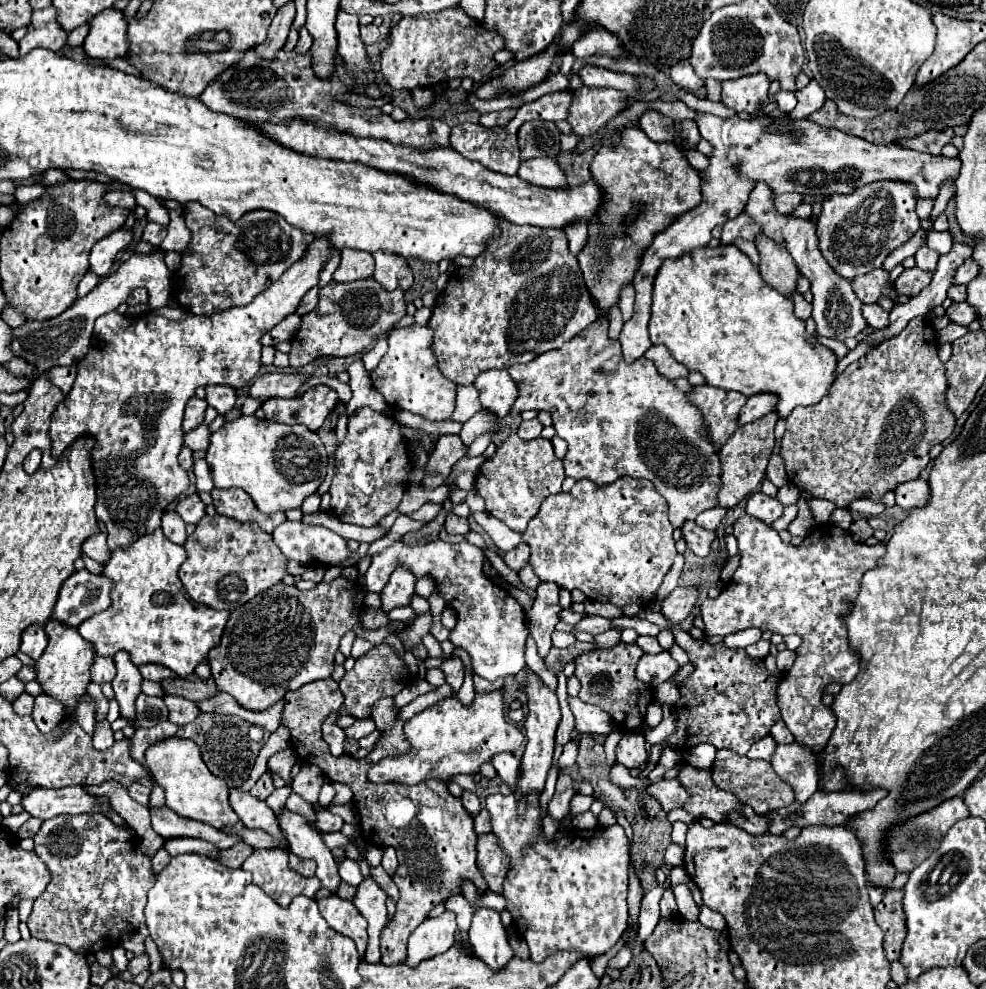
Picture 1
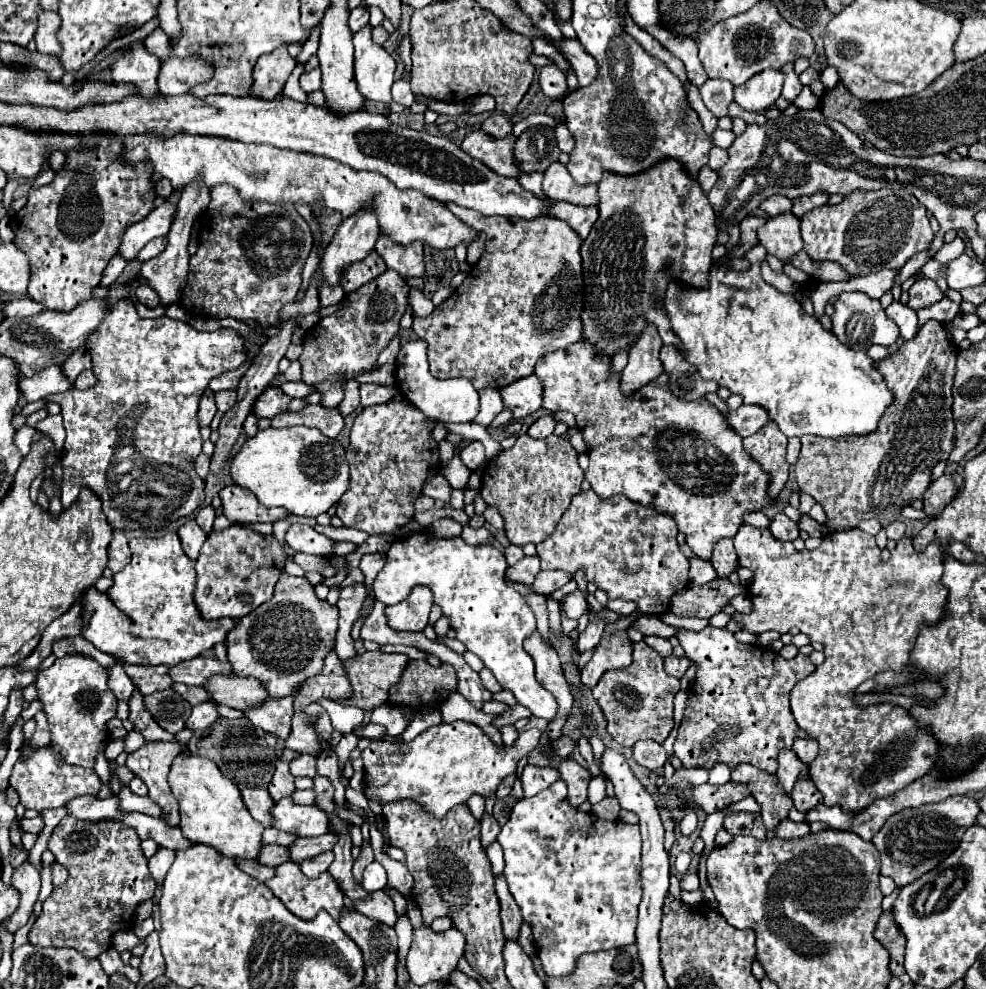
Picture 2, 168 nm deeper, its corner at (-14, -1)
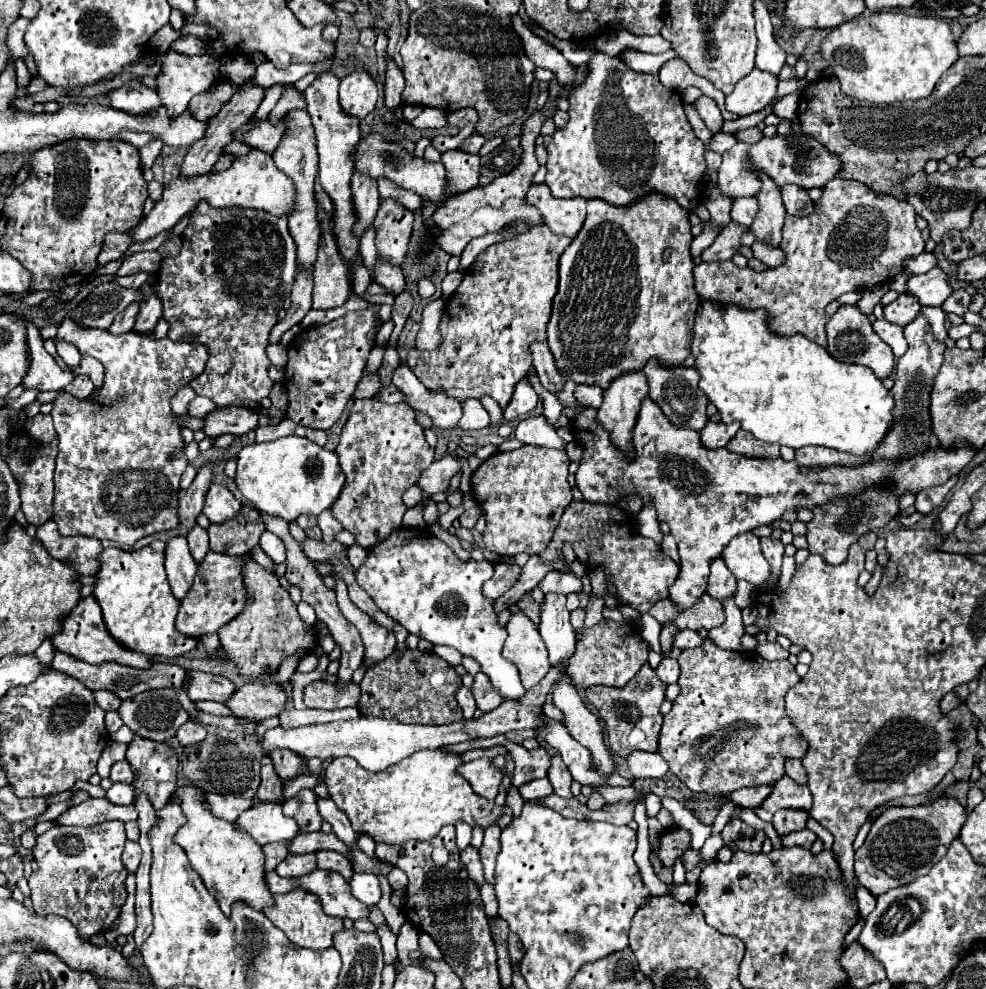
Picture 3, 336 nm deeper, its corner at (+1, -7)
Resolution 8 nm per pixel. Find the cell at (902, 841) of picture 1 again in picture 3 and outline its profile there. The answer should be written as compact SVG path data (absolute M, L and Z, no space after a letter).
M942 797L936 803L920 807L892 807L886 809L872 825L864 845L856 849L854 871L862 887L874 897L886 893L892 887L906 885L930 871L938 863L950 843L958 837L966 821L966 809L954 797Z

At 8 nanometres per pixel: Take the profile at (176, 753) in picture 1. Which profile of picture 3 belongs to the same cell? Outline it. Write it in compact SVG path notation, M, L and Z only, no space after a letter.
M182 785L176 789L176 799L180 799L186 823L176 831L174 843L186 851L192 869L202 877L206 889L218 899L224 913L230 913L230 905L234 901L244 901L254 909L272 905L272 893L264 887L262 847L244 829L234 827L236 823L218 819L210 811L204 795L206 793L202 789L192 785Z

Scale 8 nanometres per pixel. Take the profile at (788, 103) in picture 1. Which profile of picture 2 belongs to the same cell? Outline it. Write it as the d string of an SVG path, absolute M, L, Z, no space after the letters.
M793 63L785 65L781 73L785 75L785 87L783 87L781 97L783 97L783 99L787 99L787 101L795 101L795 97L797 97L797 95L801 93L801 89L803 89L803 85L801 85L799 77L797 77L797 75L795 75L795 71L793 71Z

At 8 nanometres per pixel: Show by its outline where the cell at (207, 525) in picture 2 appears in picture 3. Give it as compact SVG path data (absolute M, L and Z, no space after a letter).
M194 525L188 533L188 545L190 545L190 551L192 551L192 557L196 561L202 561L204 555L208 553L208 533L206 529L202 529L200 525Z

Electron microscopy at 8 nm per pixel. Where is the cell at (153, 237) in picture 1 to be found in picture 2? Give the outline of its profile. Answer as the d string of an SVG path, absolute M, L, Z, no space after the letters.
M157 237L157 239L149 241L149 243L139 251L139 259L137 259L137 261L143 263L143 261L149 261L149 259L157 257L159 253L163 253L165 245L167 245L167 239L165 239L165 237Z

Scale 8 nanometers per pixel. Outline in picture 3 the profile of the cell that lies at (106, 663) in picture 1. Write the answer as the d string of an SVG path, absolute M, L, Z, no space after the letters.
M94 691L96 703L104 709L104 711L116 711L120 707L120 699L112 693L112 691Z

